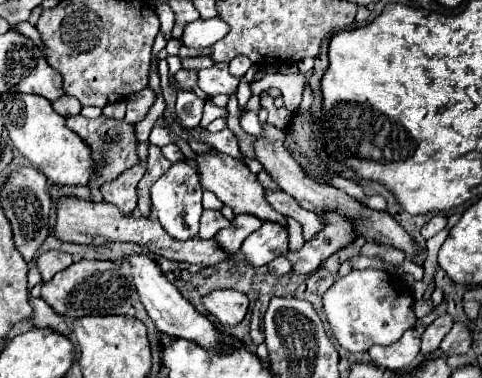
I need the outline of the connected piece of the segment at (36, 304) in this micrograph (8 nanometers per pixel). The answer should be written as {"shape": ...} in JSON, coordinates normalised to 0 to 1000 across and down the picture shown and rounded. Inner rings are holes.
{"shape":[[[62,783],[62,804],[66,804],[66,815],[71,815],[71,831],[66,831],[66,847],[71,847],[71,862],[79,862],[79,868],[108,868],[108,873],[116,873],[116,878],[124,878],[124,884],[145,884],[141,878],[141,868],[137,868],[137,852],[129,847],[129,836],[120,836],[87,788],[66,788]]]}

